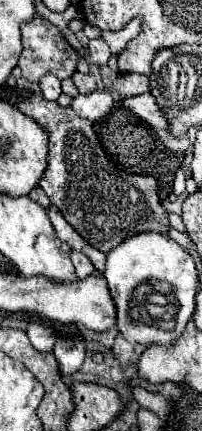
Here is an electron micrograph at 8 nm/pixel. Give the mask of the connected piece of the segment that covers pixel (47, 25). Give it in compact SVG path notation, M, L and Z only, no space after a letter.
M36 17L34 21L22 25L22 43L24 43L24 51L20 55L18 67L22 69L22 77L24 79L38 81L40 77L44 77L48 73L56 75L58 79L66 79L76 71L76 63L78 63L76 51L64 39L62 31L56 25L52 25L48 19Z

